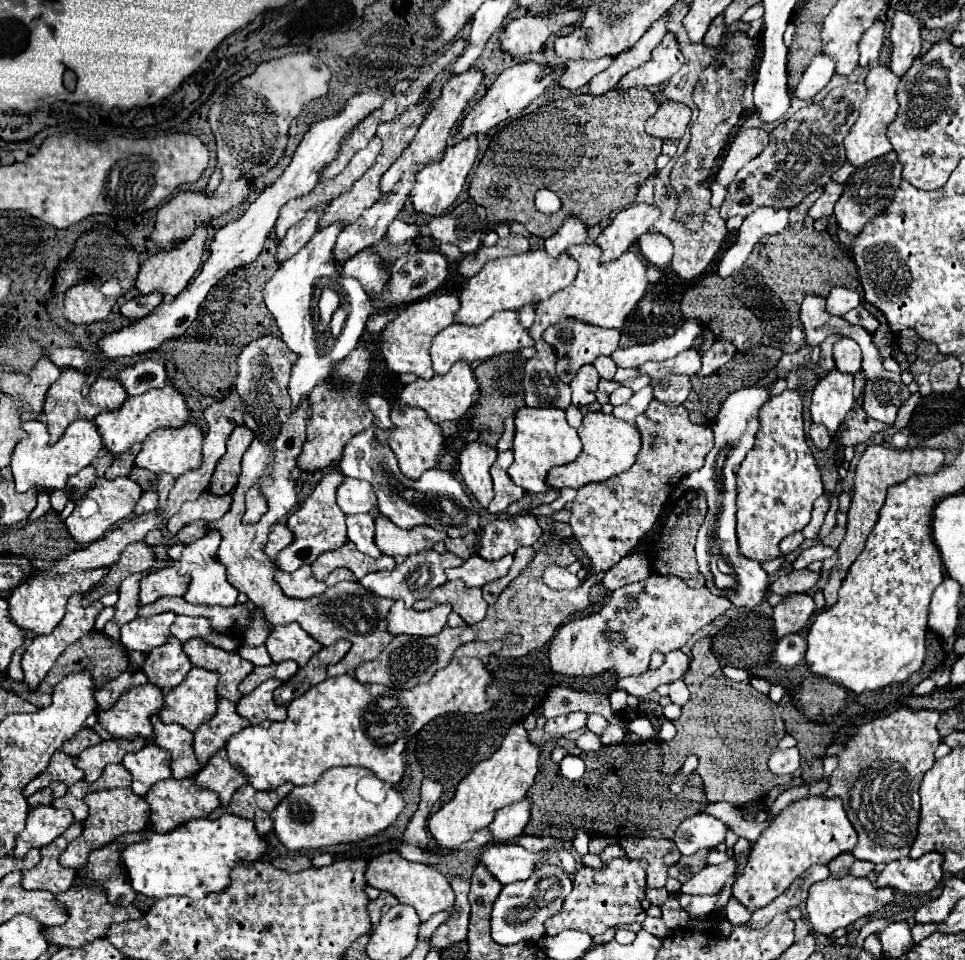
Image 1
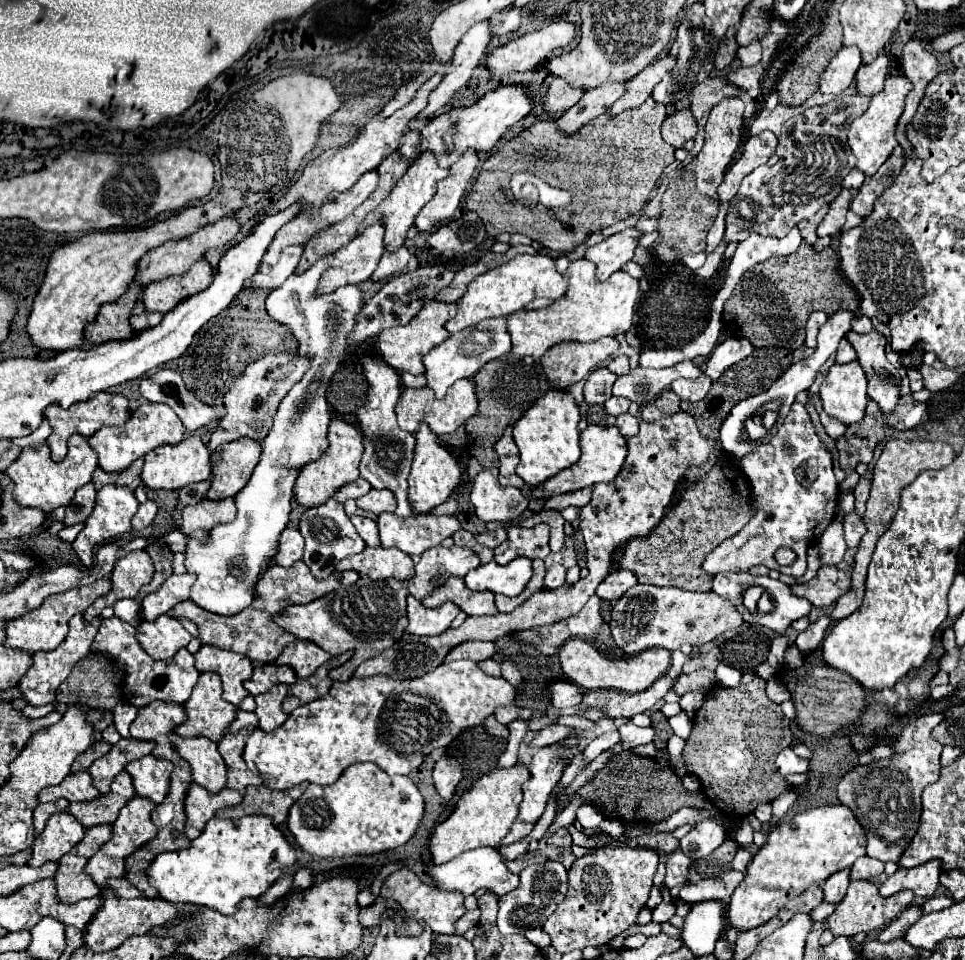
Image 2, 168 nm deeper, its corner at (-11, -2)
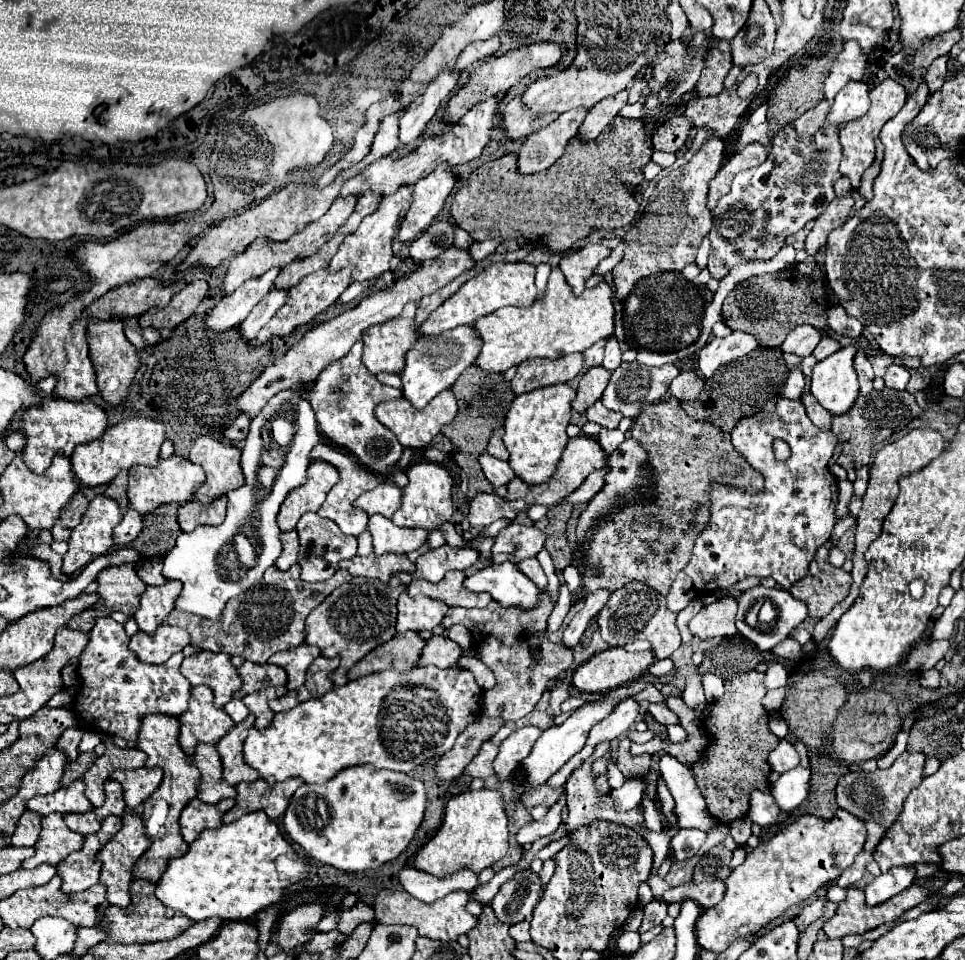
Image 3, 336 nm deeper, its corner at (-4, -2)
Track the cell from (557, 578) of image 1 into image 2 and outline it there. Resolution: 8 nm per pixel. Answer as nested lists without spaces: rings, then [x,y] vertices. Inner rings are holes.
[[[556,563],[556,565],[552,565],[552,567],[546,569],[544,583],[546,583],[548,589],[558,589],[558,587],[564,585],[564,577],[566,577],[566,569],[560,563]]]

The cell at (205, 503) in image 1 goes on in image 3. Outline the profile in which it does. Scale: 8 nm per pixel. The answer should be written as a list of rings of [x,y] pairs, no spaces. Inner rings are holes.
[[[219,497],[209,505],[199,505],[195,501],[183,503],[177,513],[181,531],[193,531],[197,525],[219,525],[225,519],[227,497]]]

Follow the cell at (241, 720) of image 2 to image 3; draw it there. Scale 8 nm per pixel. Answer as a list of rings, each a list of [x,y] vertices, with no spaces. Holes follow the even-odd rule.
[[[247,717],[245,721],[241,723],[235,723],[221,739],[219,743],[215,745],[217,751],[219,751],[219,757],[221,757],[221,763],[223,763],[223,779],[229,783],[229,785],[237,785],[241,781],[245,783],[253,783],[257,781],[257,773],[255,769],[251,769],[245,761],[243,761],[243,741],[247,737],[247,731],[253,727],[255,723],[255,717]]]

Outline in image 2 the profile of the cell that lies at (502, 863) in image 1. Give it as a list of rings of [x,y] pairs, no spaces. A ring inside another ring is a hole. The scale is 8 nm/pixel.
[[[478,847],[478,849],[472,849],[472,851],[466,851],[466,853],[458,855],[456,859],[452,859],[444,865],[432,865],[428,869],[428,875],[434,881],[436,889],[460,891],[464,897],[476,893],[478,889],[490,889],[496,895],[504,895],[504,893],[518,887],[518,875],[512,875],[508,871],[508,867],[502,861],[498,849],[492,849],[492,847]]]

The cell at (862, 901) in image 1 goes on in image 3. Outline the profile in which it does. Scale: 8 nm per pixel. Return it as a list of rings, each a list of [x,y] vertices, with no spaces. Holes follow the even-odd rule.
[[[913,885],[911,889],[905,889],[903,893],[899,893],[899,897],[891,897],[891,901],[885,901],[883,905],[869,907],[869,905],[865,903],[865,893],[863,893],[861,889],[849,887],[845,901],[839,903],[837,913],[825,923],[823,931],[825,931],[825,935],[827,935],[829,939],[845,937],[845,935],[851,935],[851,933],[865,933],[865,931],[869,931],[869,929],[875,929],[875,927],[881,925],[881,923],[891,923],[891,921],[895,921],[897,917],[903,915],[903,911],[907,911],[907,909],[919,905],[921,901],[925,901],[927,895],[929,895],[927,889],[921,889],[919,885]]]

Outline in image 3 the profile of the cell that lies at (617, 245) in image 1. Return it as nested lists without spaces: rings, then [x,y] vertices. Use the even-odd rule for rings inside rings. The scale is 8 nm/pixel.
[[[589,243],[579,251],[571,251],[567,253],[559,267],[567,277],[567,283],[573,287],[573,293],[581,295],[585,289],[585,281],[595,273],[595,267],[599,265],[601,259],[605,259],[611,253],[611,249],[607,245],[595,245]]]

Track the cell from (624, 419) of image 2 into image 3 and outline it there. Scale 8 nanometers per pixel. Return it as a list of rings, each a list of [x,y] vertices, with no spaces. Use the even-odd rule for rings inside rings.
[[[603,427],[599,433],[599,443],[603,445],[605,453],[613,453],[617,449],[619,443],[625,441],[625,433],[621,433],[619,429],[607,429]]]

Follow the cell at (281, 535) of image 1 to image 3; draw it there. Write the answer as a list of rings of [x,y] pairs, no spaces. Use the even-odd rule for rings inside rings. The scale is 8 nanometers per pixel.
[[[287,531],[287,533],[281,533],[281,543],[283,543],[283,553],[279,555],[277,559],[277,567],[281,571],[287,571],[291,563],[295,563],[297,559],[297,551],[299,551],[299,537],[297,537],[297,531]]]

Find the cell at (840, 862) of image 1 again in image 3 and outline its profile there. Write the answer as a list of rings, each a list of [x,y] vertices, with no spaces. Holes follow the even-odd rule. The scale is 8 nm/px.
[[[819,895],[817,899],[813,899],[813,901],[809,901],[807,905],[803,905],[801,913],[795,917],[795,923],[797,923],[799,931],[803,931],[809,923],[813,923],[815,919],[821,917],[825,903],[827,903],[827,897],[825,897],[825,895]]]

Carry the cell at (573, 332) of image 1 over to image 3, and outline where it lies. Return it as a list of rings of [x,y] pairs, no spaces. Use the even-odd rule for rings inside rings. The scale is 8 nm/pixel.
[[[583,353],[563,355],[559,359],[527,359],[517,367],[511,387],[515,389],[515,395],[521,395],[539,387],[569,383],[581,373],[583,361]]]

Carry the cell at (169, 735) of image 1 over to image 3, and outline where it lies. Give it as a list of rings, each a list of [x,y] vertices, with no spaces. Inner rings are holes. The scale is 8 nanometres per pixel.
[[[199,743],[195,747],[195,753],[189,757],[189,763],[201,771],[201,783],[197,785],[197,799],[205,803],[215,803],[219,799],[237,795],[235,787],[227,785],[227,781],[221,777],[223,769],[215,745]]]

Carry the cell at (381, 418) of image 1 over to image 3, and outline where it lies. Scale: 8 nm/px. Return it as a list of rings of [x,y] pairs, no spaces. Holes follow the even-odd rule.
[[[357,341],[343,359],[331,363],[329,369],[323,369],[321,377],[317,377],[315,381],[315,387],[307,391],[305,395],[309,397],[309,403],[313,405],[321,433],[331,443],[347,447],[353,455],[357,455],[357,459],[367,469],[387,479],[389,469],[397,465],[403,453],[403,445],[397,441],[391,429],[387,429],[383,423],[377,421],[375,407],[389,397],[399,397],[401,389],[381,383],[377,375],[369,373],[361,357],[363,357],[363,341]]]

